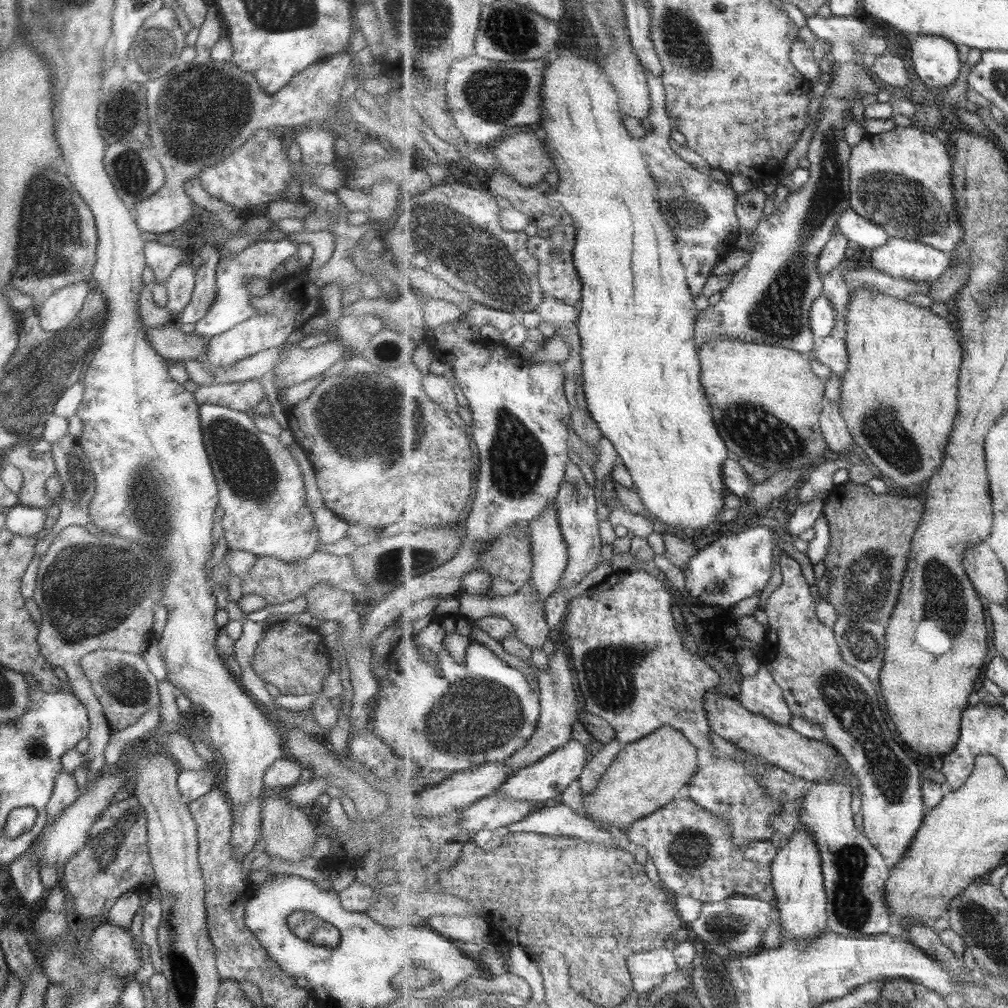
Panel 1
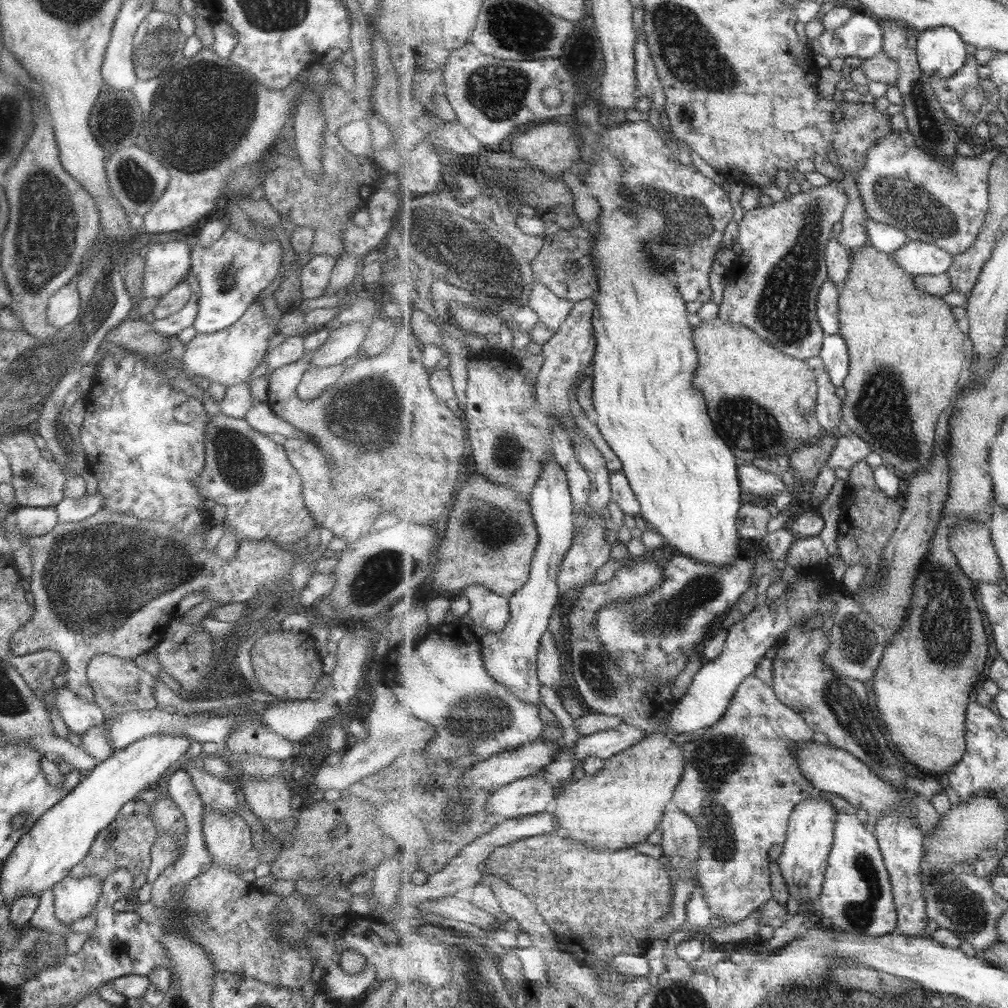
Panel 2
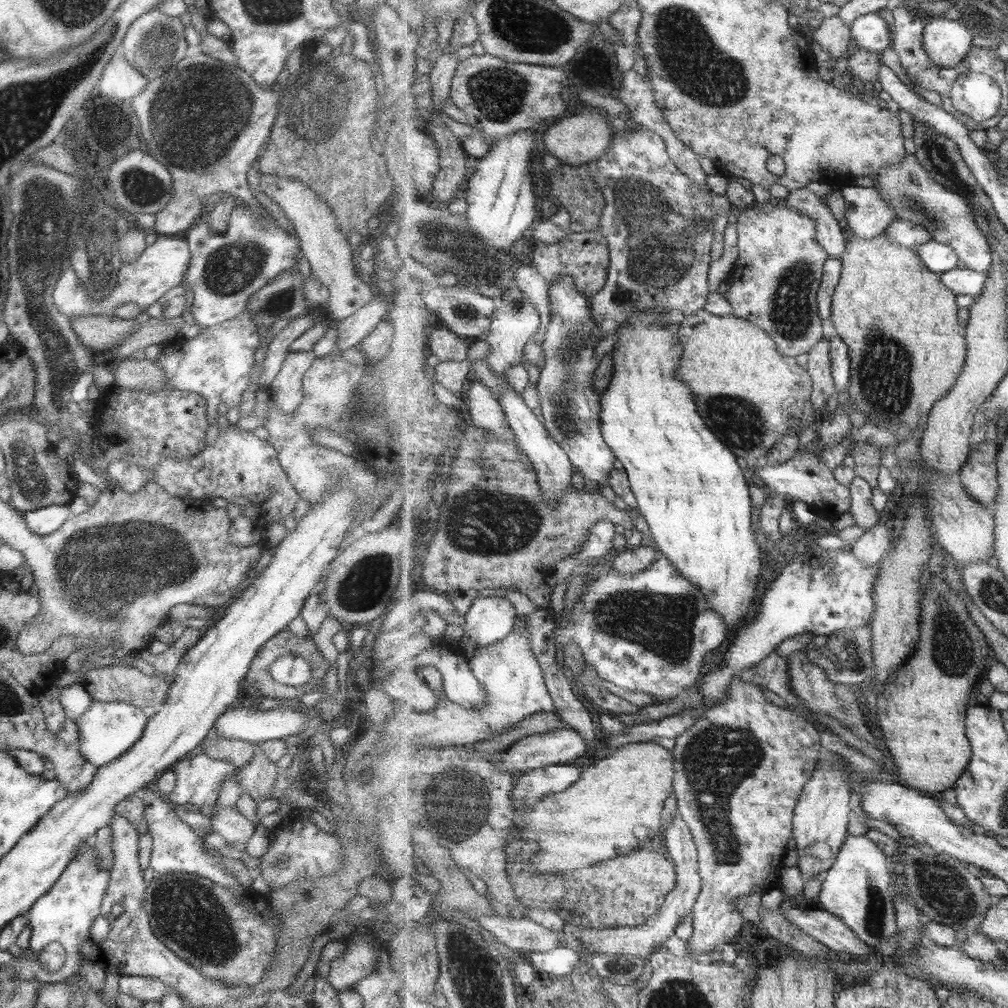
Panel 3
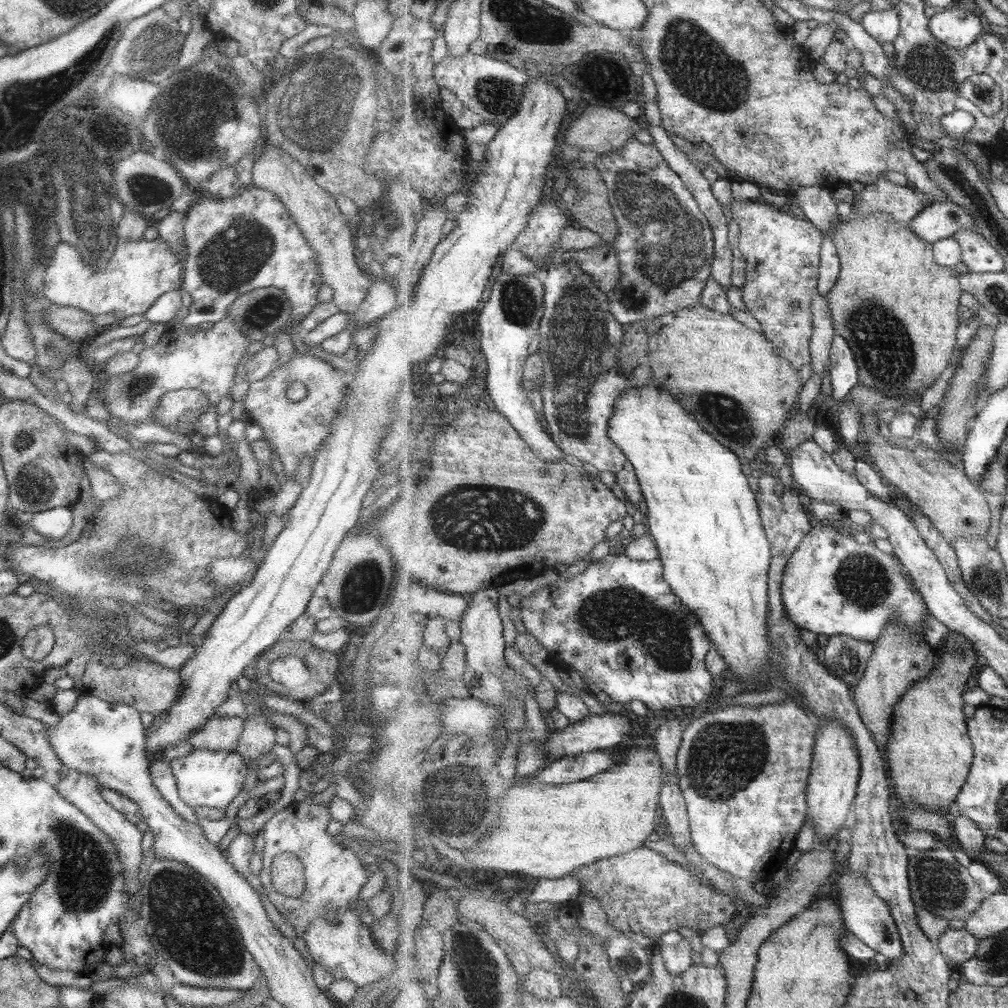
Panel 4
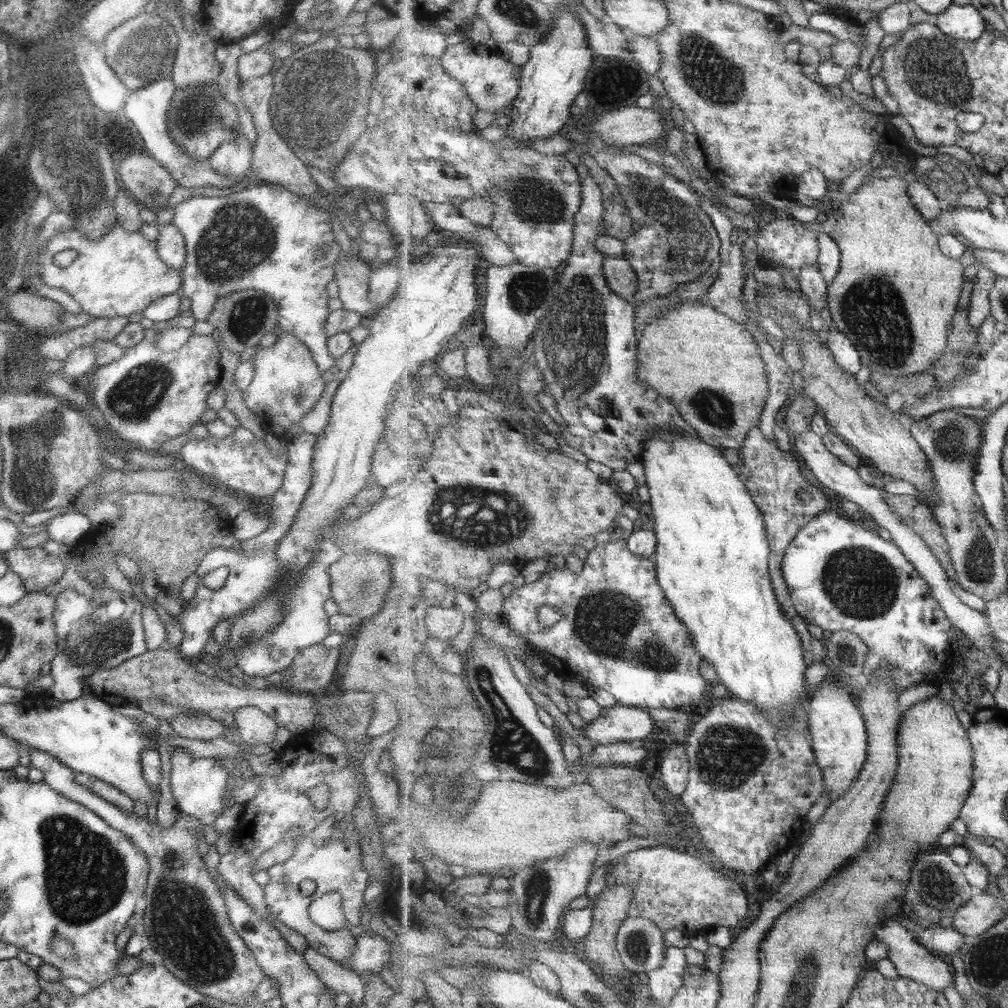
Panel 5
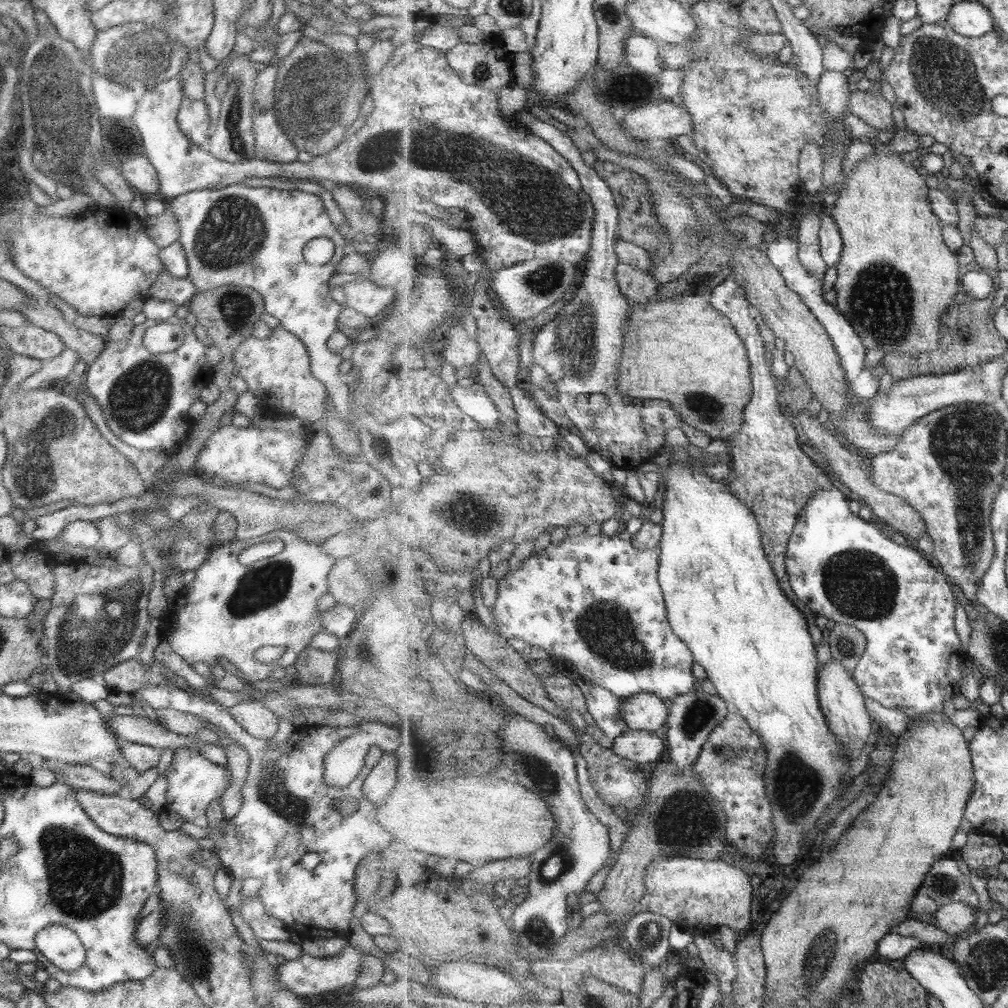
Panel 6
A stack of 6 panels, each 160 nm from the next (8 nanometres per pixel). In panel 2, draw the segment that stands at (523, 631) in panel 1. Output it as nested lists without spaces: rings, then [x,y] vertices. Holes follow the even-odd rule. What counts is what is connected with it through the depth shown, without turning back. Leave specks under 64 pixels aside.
[[[547,632],[541,638],[538,654],[538,677],[543,685],[550,688],[560,685],[564,671],[562,660],[555,643],[555,636]]]

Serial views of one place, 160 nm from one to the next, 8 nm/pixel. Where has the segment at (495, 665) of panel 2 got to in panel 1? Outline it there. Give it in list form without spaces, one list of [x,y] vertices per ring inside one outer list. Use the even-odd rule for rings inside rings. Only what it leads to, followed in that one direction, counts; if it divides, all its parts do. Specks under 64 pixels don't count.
[[[557,500],[553,501],[547,511],[539,519],[529,524],[530,534],[532,536],[532,558],[534,566],[532,569],[531,583],[536,586],[540,594],[540,601],[544,602],[560,586],[560,580],[563,578],[567,566],[569,566],[569,545],[565,542],[565,537],[559,527],[559,511],[557,511]]]

